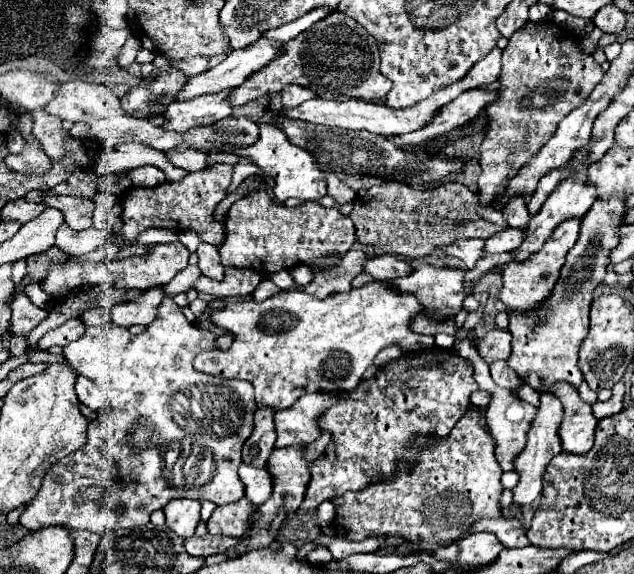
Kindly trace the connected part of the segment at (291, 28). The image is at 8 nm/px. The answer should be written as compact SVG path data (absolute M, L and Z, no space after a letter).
M313 10L309 14L305 14L303 18L299 18L297 22L291 22L291 24L285 24L281 28L275 28L275 30L267 30L261 34L261 38L265 40L271 40L271 42L277 42L277 44L283 44L283 42L289 42L293 40L297 34L301 34L303 30L307 30L309 26L313 26L317 20L325 18L331 10Z

